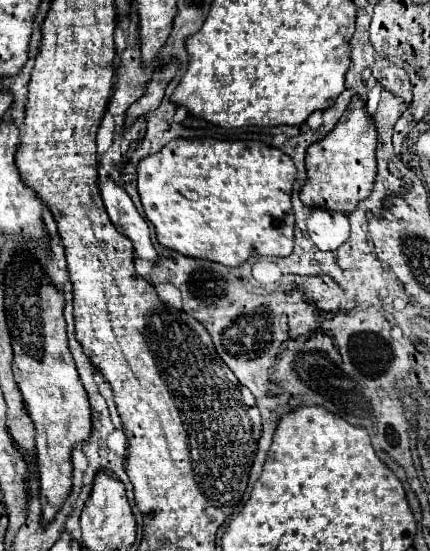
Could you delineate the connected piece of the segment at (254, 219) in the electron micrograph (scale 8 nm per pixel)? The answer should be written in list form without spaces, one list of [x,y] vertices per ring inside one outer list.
[[[173,140],[163,150],[143,158],[137,166],[137,186],[145,216],[153,222],[161,246],[183,256],[205,258],[223,266],[239,266],[255,256],[289,256],[293,252],[291,190],[295,180],[293,160],[263,142],[225,140]]]

